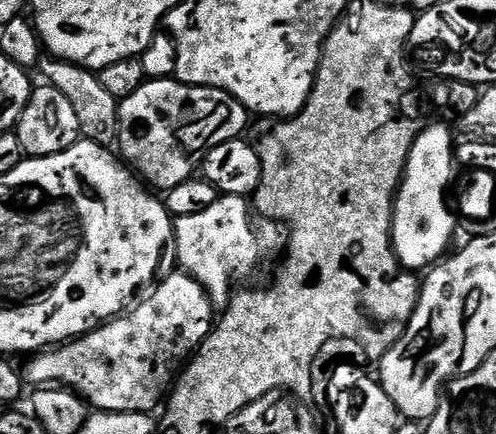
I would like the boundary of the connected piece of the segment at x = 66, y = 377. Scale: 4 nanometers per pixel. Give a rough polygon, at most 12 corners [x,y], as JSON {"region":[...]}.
{"region":[[172,272],[25,370],[99,412],[150,415],[217,310]]}

